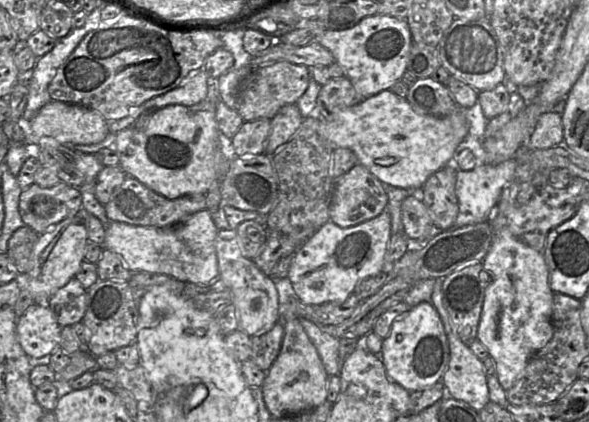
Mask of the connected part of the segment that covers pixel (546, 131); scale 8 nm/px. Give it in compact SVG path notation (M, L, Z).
M549 111L540 116L530 137L533 149L547 149L564 145L564 126L562 115Z

